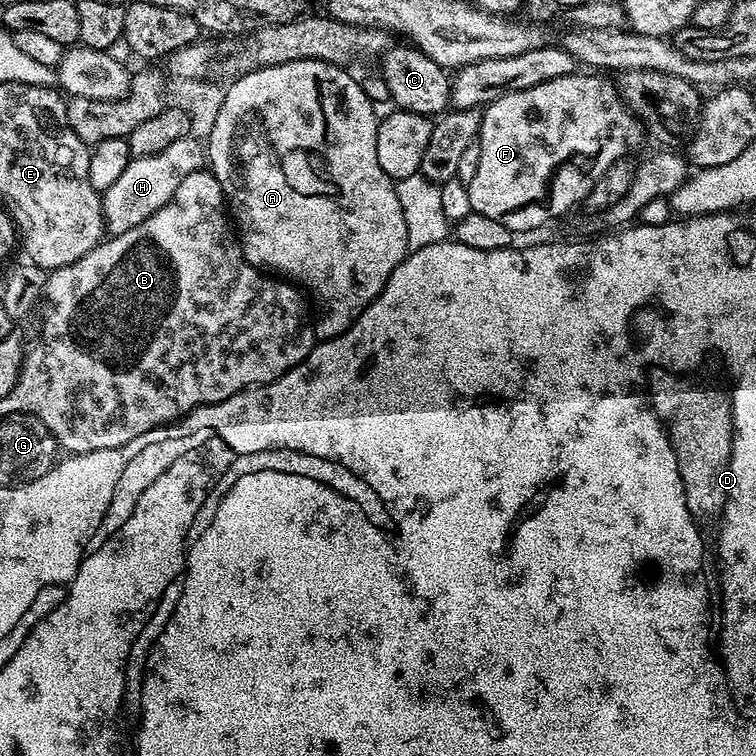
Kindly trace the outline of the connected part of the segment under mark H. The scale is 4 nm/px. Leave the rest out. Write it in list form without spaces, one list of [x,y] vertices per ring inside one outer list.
[[[191,135],[166,146],[162,154],[132,158],[122,174],[115,179],[114,184],[102,192],[104,227],[107,235],[126,234],[126,230],[146,222],[150,214],[162,210],[162,206],[166,206],[166,202],[174,198],[174,190],[182,186],[182,178],[201,171],[205,164],[205,145],[200,145]]]

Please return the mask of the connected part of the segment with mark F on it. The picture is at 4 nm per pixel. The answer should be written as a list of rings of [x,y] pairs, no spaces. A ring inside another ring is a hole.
[[[573,74],[571,76],[563,76],[562,78],[554,78],[550,82],[546,82],[546,86],[541,86],[541,84],[539,84],[538,86],[530,86],[526,90],[518,90],[517,92],[508,92],[506,95],[500,96],[496,100],[493,100],[491,104],[487,105],[487,107],[483,109],[483,116],[481,118],[481,128],[478,137],[478,141],[481,146],[481,157],[478,160],[478,170],[475,171],[474,180],[467,184],[468,193],[470,194],[470,206],[472,207],[473,212],[477,212],[478,214],[500,214],[500,212],[504,212],[504,210],[508,210],[508,208],[512,208],[512,206],[516,206],[516,204],[522,204],[522,202],[526,202],[526,200],[530,200],[530,198],[536,198],[536,196],[538,196],[538,194],[542,192],[542,188],[544,188],[544,180],[546,180],[546,176],[548,176],[550,172],[556,172],[554,168],[560,168],[560,166],[564,168],[564,166],[568,166],[568,164],[570,164],[570,158],[578,158],[578,156],[568,156],[568,154],[570,154],[572,150],[574,150],[574,152],[598,152],[598,150],[602,150],[602,148],[604,148],[604,154],[608,156],[608,158],[604,158],[604,160],[613,160],[613,162],[610,162],[610,166],[614,166],[617,162],[620,161],[619,158],[614,158],[614,156],[616,156],[616,152],[620,152],[625,157],[629,155],[631,149],[630,146],[632,144],[632,135],[634,135],[636,132],[636,124],[638,125],[637,117],[634,115],[632,109],[629,108],[628,105],[624,103],[624,99],[620,97],[620,91],[616,89],[615,83],[613,83],[613,81],[609,79],[607,75],[604,74],[584,74],[588,76],[580,76],[580,75],[581,74]],[[574,106],[586,106],[586,108],[584,108],[584,110],[586,110],[586,114],[584,114],[584,116],[586,116],[586,134],[584,134],[584,136],[580,136],[580,138],[578,138],[578,140],[574,140],[574,142],[568,142],[568,140],[564,140],[562,136],[558,136],[558,126],[552,126],[552,128],[554,128],[554,132],[556,132],[556,136],[552,136],[552,132],[548,132],[548,130],[550,130],[550,126],[546,126],[546,120],[548,120],[548,116],[552,116],[552,114],[556,116],[558,112],[560,112],[558,116],[578,116],[578,114],[574,114]],[[544,134],[546,134],[546,136],[548,136],[548,134],[552,136],[552,138],[550,138],[550,142],[548,142],[548,146],[550,146],[550,148],[548,148],[548,146],[544,146],[544,138],[542,138]]]

